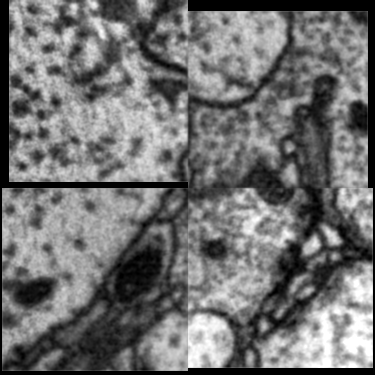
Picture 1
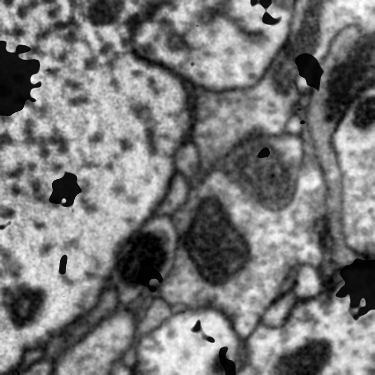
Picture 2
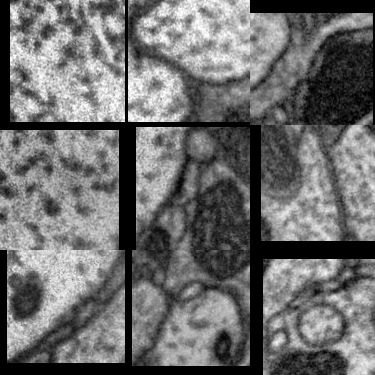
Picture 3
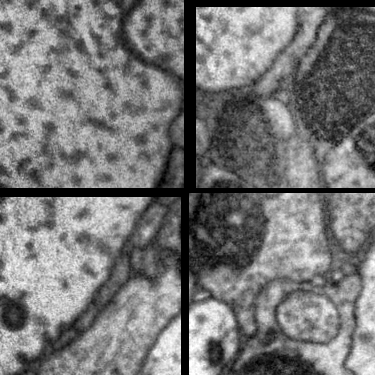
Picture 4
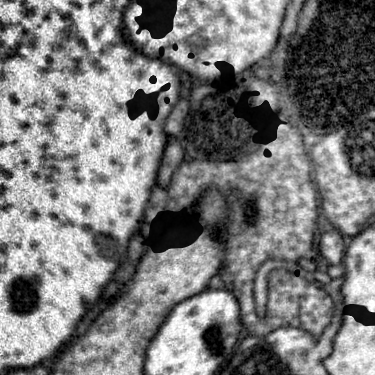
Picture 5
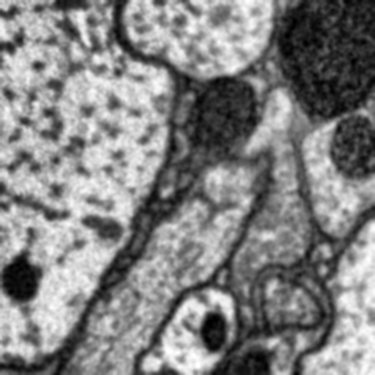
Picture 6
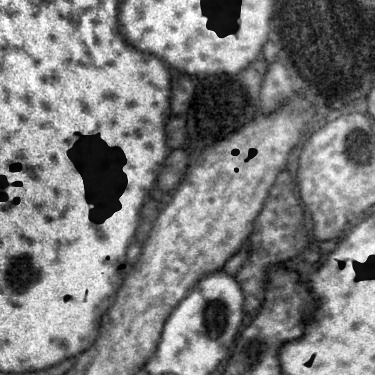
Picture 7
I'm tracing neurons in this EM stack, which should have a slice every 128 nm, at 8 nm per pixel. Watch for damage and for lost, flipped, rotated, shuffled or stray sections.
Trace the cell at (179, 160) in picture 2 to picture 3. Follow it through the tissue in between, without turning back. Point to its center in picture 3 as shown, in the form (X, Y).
(201, 145)

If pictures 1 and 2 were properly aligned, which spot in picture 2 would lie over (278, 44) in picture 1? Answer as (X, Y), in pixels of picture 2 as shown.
(285, 34)

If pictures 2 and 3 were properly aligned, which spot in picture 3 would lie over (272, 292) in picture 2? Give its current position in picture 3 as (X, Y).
(285, 300)

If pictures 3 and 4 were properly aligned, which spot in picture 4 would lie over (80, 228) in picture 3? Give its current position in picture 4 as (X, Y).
(80, 232)

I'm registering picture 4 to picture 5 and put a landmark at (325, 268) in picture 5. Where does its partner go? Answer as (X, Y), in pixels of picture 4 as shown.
(328, 275)

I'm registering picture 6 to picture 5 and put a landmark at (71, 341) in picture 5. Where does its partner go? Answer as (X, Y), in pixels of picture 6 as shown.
(69, 331)

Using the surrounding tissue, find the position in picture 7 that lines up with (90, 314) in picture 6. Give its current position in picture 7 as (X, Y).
(89, 322)

